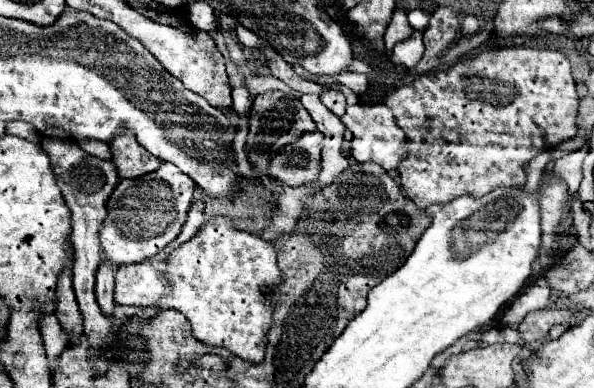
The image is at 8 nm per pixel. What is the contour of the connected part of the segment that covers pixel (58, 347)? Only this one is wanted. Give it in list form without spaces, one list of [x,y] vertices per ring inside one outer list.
[[[46,316],[40,322],[40,332],[44,338],[44,348],[46,348],[46,356],[50,360],[50,366],[54,370],[54,362],[58,358],[58,354],[62,354],[62,350],[68,346],[68,336],[62,330],[60,322],[56,316]]]

